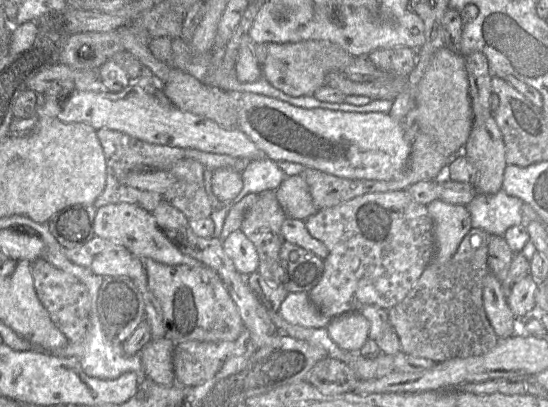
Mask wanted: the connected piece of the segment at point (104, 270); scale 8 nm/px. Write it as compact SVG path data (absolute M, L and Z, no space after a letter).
M95 236L79 248L64 249L66 257L79 266L103 277L139 277L144 272L144 260L126 247Z

